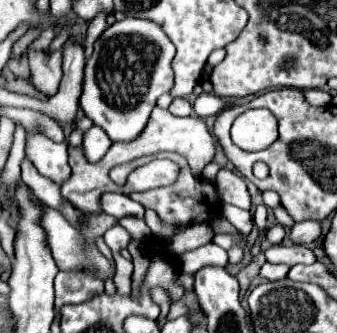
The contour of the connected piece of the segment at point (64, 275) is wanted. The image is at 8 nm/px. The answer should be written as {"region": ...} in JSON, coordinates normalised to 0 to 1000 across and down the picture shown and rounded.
{"region":[[[178,811],[160,835],[163,931],[178,931],[196,913],[237,913],[309,871],[297,835],[261,817],[190,817]]]}

